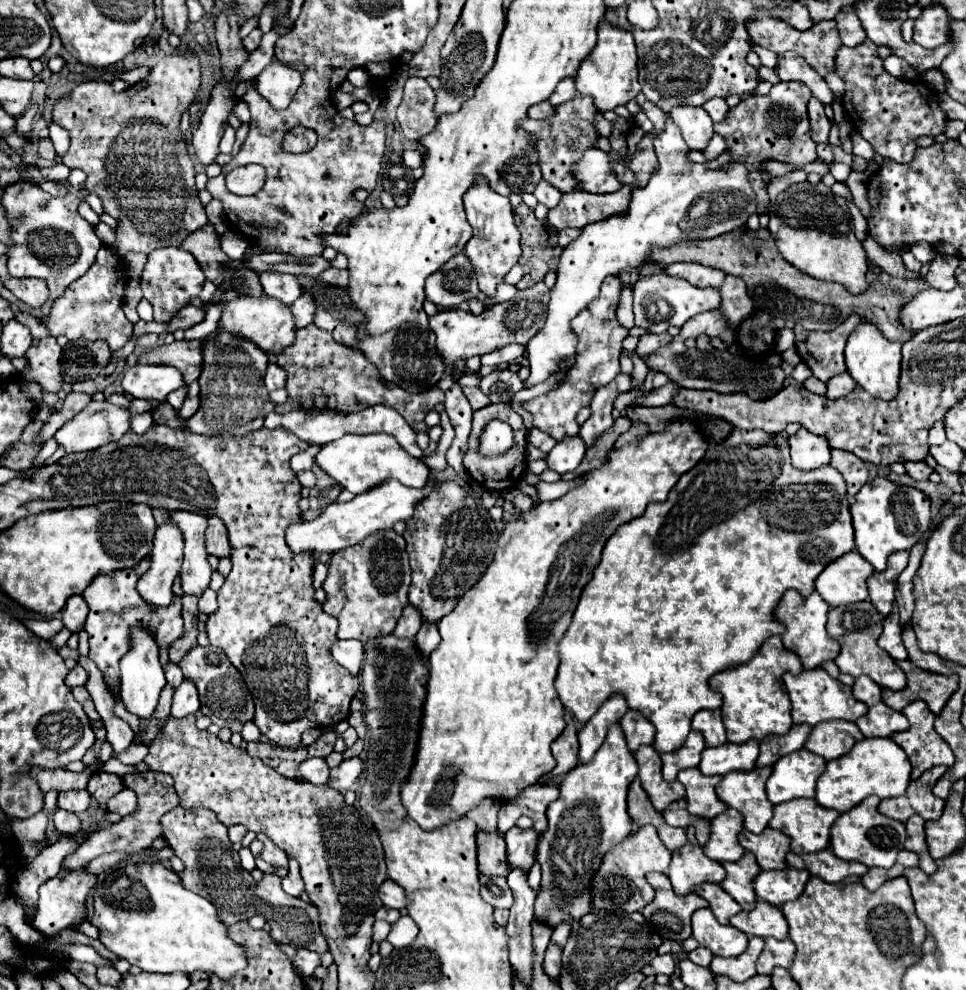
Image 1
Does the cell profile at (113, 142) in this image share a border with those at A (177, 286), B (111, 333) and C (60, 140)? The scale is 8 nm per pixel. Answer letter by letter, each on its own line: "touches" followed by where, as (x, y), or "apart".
A: touches (163, 246)
B: touches (115, 251)
C: touches (67, 132)

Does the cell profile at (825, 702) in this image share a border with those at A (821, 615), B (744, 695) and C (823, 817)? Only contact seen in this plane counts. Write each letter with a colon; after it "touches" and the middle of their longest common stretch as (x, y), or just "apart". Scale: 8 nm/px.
A: touches (811, 668)
B: touches (787, 693)
C: apart

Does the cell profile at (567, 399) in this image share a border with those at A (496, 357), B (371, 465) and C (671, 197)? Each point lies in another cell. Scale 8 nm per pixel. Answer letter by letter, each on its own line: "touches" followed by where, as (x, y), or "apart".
A: apart
B: apart
C: touches (585, 308)

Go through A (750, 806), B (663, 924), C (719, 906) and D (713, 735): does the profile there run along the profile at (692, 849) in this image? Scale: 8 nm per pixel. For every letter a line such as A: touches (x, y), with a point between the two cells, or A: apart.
A: apart
B: touches (673, 889)
C: touches (705, 882)
D: apart

